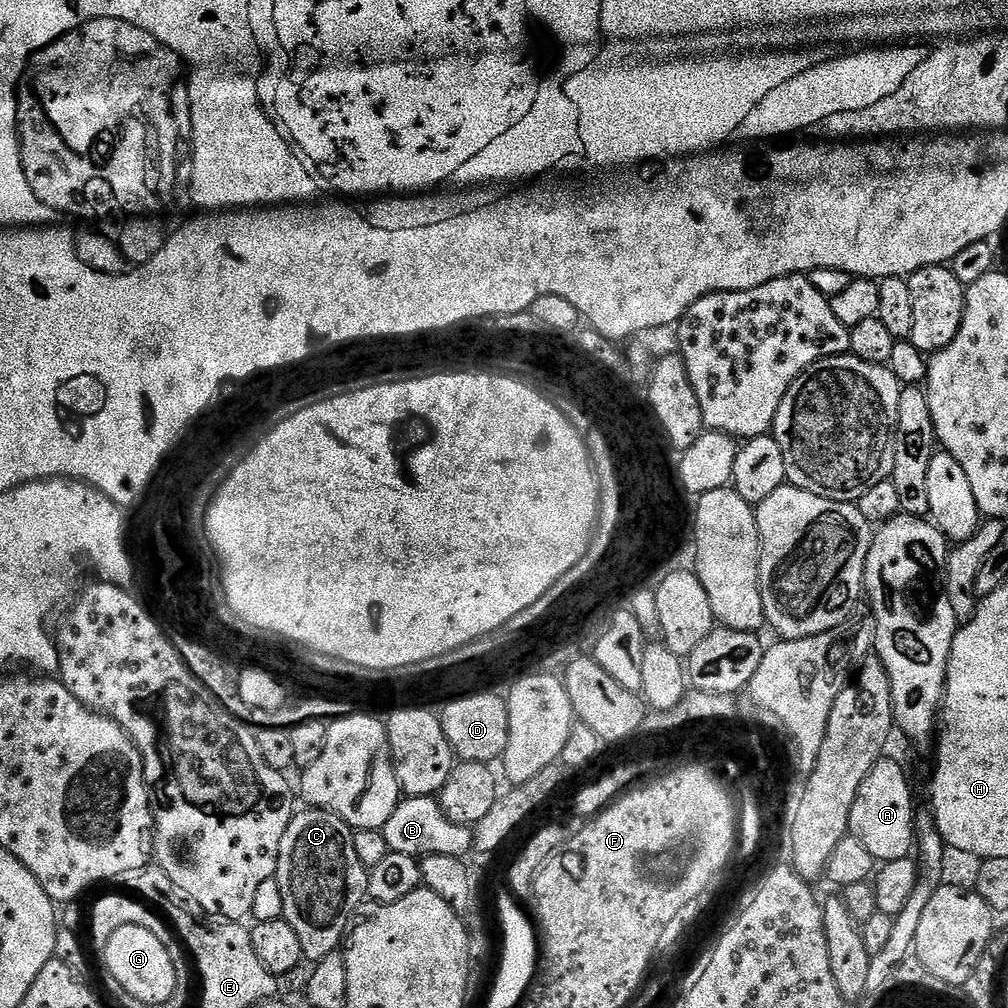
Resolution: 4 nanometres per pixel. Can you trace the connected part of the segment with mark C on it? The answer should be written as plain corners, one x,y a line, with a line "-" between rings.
323,808
293,815
278,854
274,879
282,886
283,919
298,934
304,960
317,962
341,947
348,928
352,902
352,868
358,864
353,833
342,818

